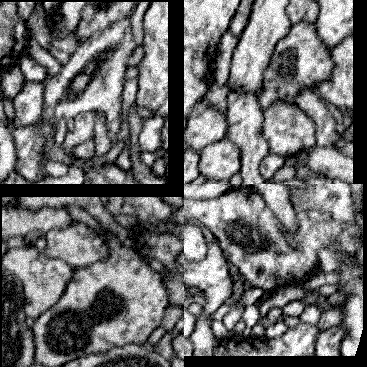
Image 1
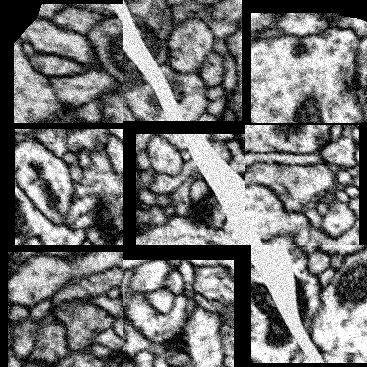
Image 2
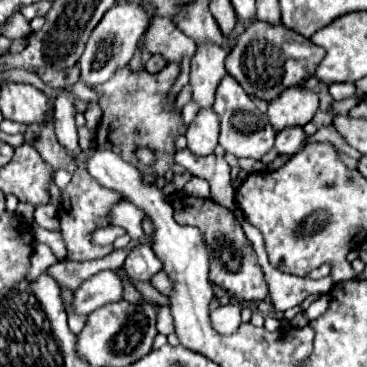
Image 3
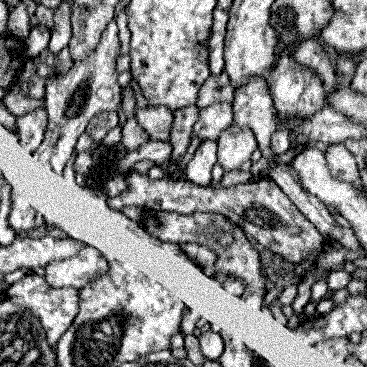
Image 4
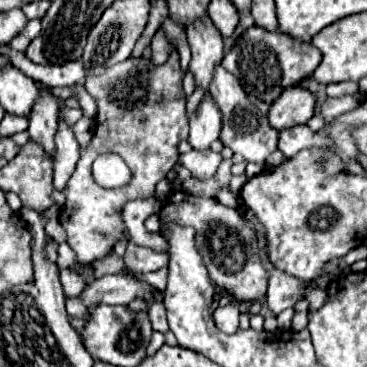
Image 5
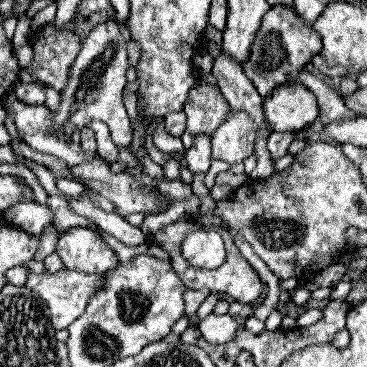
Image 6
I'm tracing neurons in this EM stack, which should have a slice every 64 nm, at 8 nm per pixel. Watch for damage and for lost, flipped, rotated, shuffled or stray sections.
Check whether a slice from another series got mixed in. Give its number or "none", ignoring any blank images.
none

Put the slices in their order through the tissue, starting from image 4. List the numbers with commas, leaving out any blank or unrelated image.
4, 1, 6, 2, 3, 5

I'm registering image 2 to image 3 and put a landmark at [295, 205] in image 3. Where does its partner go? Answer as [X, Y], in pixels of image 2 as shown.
[284, 110]

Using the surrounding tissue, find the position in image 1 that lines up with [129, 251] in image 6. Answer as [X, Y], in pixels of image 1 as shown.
[118, 251]

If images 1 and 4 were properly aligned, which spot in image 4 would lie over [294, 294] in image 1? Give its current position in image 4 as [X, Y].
[332, 264]

